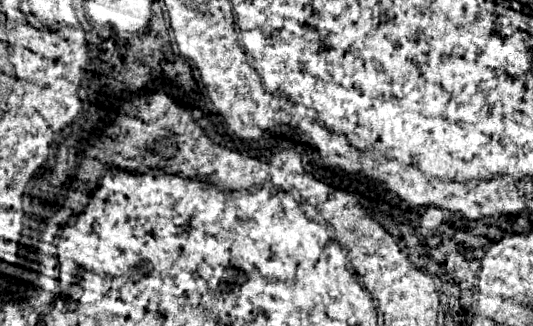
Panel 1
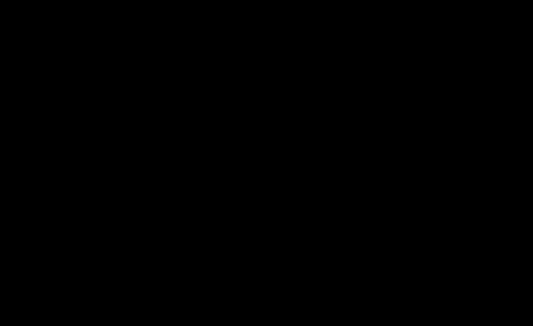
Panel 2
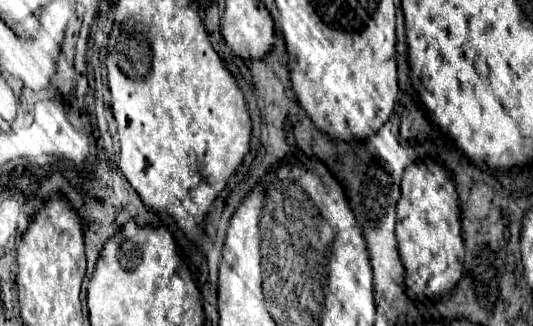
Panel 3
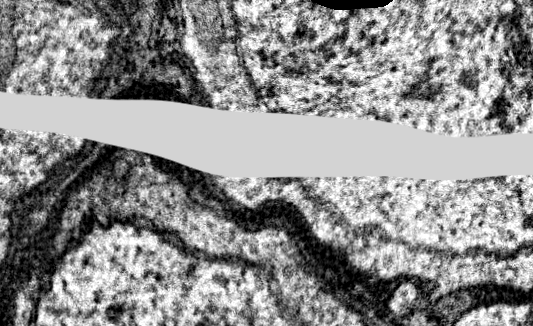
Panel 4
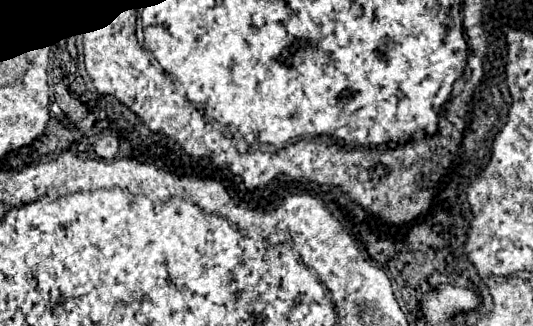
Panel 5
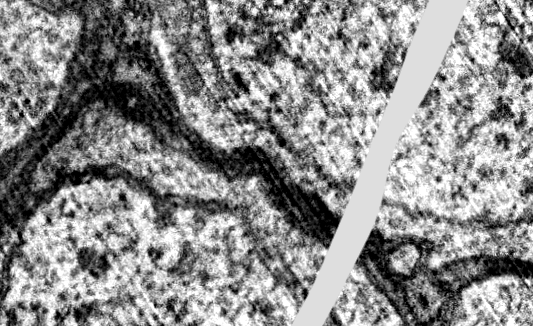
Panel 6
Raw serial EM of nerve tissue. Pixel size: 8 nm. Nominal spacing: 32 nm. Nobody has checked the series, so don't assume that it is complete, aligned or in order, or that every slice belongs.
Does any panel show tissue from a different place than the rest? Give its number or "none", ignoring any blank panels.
3

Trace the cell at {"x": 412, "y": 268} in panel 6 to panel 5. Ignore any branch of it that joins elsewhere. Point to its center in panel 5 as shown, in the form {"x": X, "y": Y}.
{"x": 105, "y": 148}

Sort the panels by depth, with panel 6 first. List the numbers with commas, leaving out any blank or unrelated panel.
6, 4, 5, 1

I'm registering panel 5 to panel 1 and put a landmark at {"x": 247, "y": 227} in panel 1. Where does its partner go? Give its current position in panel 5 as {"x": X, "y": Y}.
{"x": 285, "y": 109}

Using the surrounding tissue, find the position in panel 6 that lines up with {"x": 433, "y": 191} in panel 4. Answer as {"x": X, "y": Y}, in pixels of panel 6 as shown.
{"x": 433, "y": 153}

